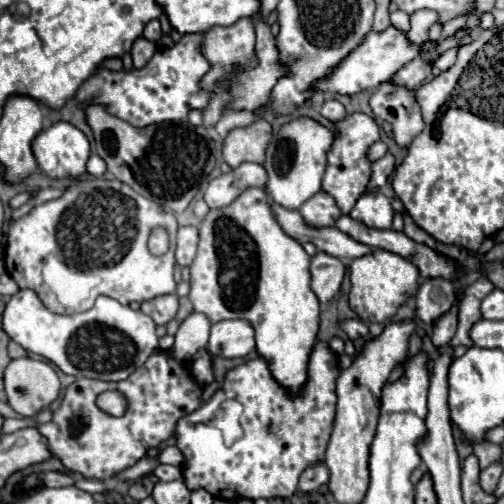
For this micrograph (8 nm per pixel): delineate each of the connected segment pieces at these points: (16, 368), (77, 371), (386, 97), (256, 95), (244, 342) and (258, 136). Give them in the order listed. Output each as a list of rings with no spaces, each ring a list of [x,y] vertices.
[[[14,359],[4,371],[8,405],[20,417],[34,417],[58,399],[60,379],[52,365],[40,359]]]
[[[22,289],[6,303],[2,329],[20,347],[52,361],[62,373],[102,381],[122,381],[130,377],[160,349],[154,321],[142,311],[120,305],[110,297],[98,297],[94,307],[84,313],[56,315],[42,305],[34,291]]]
[[[392,81],[380,83],[372,91],[368,105],[374,117],[392,125],[394,139],[400,147],[408,147],[424,127],[416,93],[406,85],[392,85]]]
[[[256,21],[256,57],[260,63],[254,69],[242,69],[230,83],[230,93],[234,95],[230,109],[254,111],[268,103],[274,83],[286,73],[278,61],[276,41],[264,21]]]
[[[240,319],[214,323],[210,329],[208,351],[214,357],[246,357],[254,349],[254,329]]]
[[[254,121],[248,127],[242,129],[232,129],[228,137],[224,139],[224,161],[236,169],[236,165],[244,161],[252,163],[262,163],[266,147],[272,139],[272,127],[268,121]]]

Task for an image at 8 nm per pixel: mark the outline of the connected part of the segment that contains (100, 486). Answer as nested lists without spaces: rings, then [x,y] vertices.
[[[78,479],[76,485],[88,493],[106,493],[108,487],[104,481],[98,481],[98,479]]]

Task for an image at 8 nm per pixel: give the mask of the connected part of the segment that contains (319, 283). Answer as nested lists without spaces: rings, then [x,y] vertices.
[[[316,253],[310,261],[310,275],[312,275],[312,291],[320,303],[328,303],[338,293],[346,267],[340,259],[330,257],[328,253]]]

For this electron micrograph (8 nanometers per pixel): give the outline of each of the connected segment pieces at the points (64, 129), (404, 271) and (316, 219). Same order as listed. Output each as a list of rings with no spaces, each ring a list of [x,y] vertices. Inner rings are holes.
[[[60,121],[36,135],[32,141],[32,151],[38,169],[44,175],[52,179],[74,179],[86,173],[90,143],[80,129]]]
[[[374,249],[372,253],[354,259],[350,265],[350,309],[366,323],[386,323],[394,317],[398,307],[408,301],[416,289],[416,281],[418,269],[412,261],[384,249]]]
[[[320,191],[300,207],[300,215],[304,217],[304,221],[308,221],[308,225],[320,229],[320,227],[334,227],[342,213],[330,195]]]

